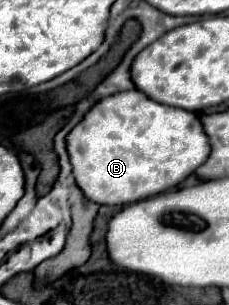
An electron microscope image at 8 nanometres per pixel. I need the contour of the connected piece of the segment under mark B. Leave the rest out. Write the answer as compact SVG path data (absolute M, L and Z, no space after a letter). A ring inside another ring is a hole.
M139 89L121 91L95 103L91 111L87 111L87 115L81 119L81 123L71 129L65 141L77 187L89 201L101 205L127 205L163 193L181 183L187 175L191 175L211 151L209 139L195 113L161 105L149 99Z

